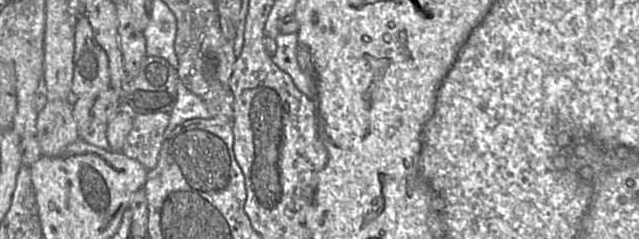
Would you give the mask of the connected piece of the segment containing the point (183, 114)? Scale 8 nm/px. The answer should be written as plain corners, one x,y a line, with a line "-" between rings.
179,81
177,85
177,101
170,112
170,122
164,132
164,139
171,134
175,127
187,120
193,118
209,119
212,117
203,100
189,91
182,81

